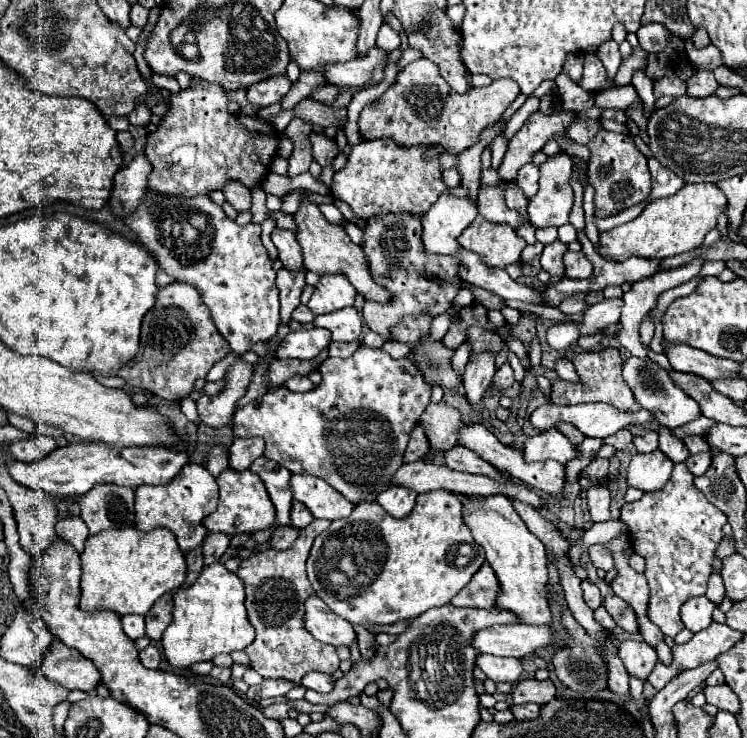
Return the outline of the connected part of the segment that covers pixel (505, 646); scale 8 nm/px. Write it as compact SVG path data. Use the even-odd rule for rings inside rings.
M497 625L481 629L473 635L471 645L477 653L521 659L553 643L553 631L547 625Z

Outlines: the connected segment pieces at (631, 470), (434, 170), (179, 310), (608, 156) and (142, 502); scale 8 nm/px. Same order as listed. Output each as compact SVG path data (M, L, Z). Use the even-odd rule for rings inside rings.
M657 449L651 453L637 453L627 467L627 485L645 493L659 491L671 477L673 463Z
M373 139L373 141L361 141L355 145L347 157L347 165L335 173L333 177L333 197L345 201L359 217L371 219L371 217L385 217L387 213L411 213L411 215L423 215L435 199L443 191L453 193L457 197L469 195L469 189L459 187L447 187L443 183L443 171L439 163L439 155L425 157L425 149L429 145L419 147L399 147L391 139Z
M173 281L165 287L159 287L157 297L155 297L155 307L151 307L151 311L145 315L145 321L143 321L141 347L139 347L135 359L125 363L117 375L123 377L127 381L127 385L131 385L131 387L139 387L139 389L159 395L163 399L175 401L175 399L189 395L195 387L195 381L205 377L209 373L209 369L213 367L213 363L223 359L229 351L231 349L227 347L225 339L219 335L219 329L215 327L215 323L211 323L211 315L207 311L207 305L203 303L201 295L191 285Z
M599 133L587 147L591 149L591 159L587 162L587 177L595 187L595 215L611 217L619 211L641 203L651 189L651 175L647 169L645 155L637 149L633 139L625 133Z
M187 463L183 471L169 483L161 487L139 487L135 491L135 527L139 531L153 531L165 527L173 531L183 553L199 547L207 535L203 519L217 509L217 481L211 473L195 463Z

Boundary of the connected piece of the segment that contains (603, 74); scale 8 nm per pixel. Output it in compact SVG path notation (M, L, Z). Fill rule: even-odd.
M587 55L583 77L581 77L579 85L589 93L597 93L597 91L615 87L615 81L607 77L607 71L605 71L605 67L597 55Z

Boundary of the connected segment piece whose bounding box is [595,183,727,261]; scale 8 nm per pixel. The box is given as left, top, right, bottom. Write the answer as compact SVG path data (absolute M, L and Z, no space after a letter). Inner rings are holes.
M685 183L675 195L649 203L643 209L643 213L633 221L601 233L599 247L595 251L611 261L625 261L629 257L663 259L691 251L699 247L707 231L711 231L717 225L717 217L719 213L725 211L725 207L727 207L727 197L717 185Z

